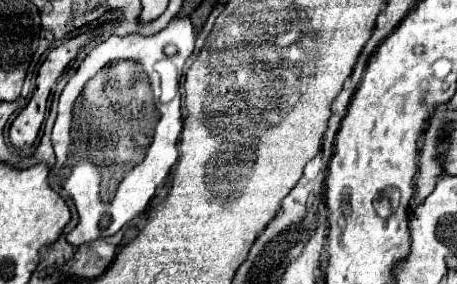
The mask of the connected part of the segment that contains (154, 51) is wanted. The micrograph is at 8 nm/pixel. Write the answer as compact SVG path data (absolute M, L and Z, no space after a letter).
M175 17L161 33L151 37L109 37L99 43L79 65L75 75L65 85L59 97L57 121L53 125L51 141L55 149L53 175L61 187L71 195L79 221L65 237L71 245L89 243L115 235L125 223L145 211L157 189L165 185L165 179L177 161L177 139L181 135L181 101L175 97L169 103L161 103L159 75L153 65L169 57L175 67L183 67L185 59L193 53L195 27L189 17Z

